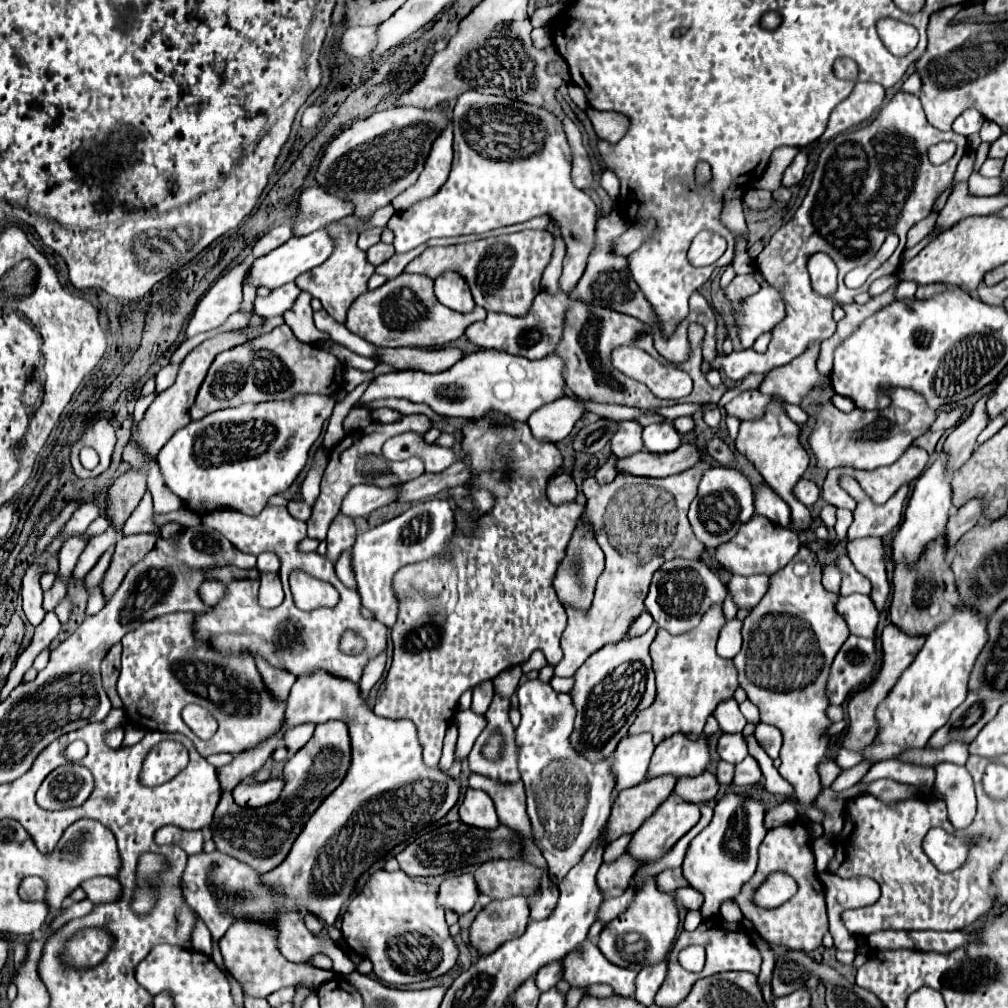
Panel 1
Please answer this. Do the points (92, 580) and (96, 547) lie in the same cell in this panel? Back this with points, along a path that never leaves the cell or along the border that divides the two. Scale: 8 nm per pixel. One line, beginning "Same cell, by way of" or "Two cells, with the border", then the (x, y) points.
Two cells, with the border (84, 580), (87, 574), (96, 565), (100, 557), (102, 557), (102, 555), (107, 550), (112, 549)

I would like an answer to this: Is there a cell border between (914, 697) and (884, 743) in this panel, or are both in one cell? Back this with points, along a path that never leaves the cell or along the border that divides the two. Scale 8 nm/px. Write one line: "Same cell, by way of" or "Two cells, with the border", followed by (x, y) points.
Same cell, by way of (900, 720)

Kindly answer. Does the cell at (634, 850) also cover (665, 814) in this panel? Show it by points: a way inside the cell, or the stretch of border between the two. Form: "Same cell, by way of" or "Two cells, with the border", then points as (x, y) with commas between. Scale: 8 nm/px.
Same cell, by way of (650, 832)

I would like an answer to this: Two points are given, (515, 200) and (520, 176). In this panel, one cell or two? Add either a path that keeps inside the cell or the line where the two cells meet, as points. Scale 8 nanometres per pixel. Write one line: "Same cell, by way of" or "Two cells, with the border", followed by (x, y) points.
Same cell, by way of (521, 188)

